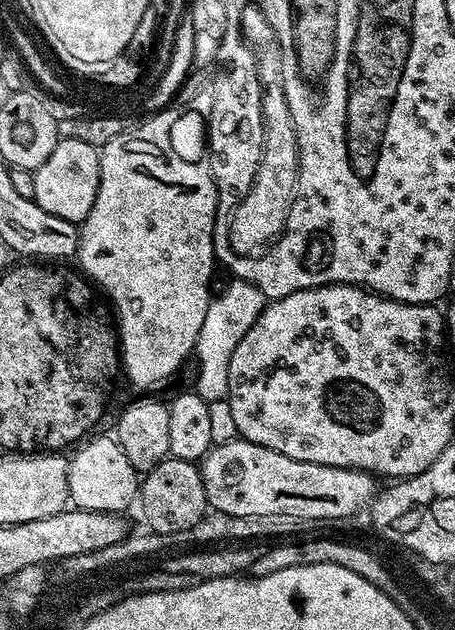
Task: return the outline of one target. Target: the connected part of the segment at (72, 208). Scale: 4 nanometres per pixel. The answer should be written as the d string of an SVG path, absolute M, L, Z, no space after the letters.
M60 138L53 153L45 157L45 165L33 172L35 180L32 199L41 205L41 209L45 209L45 213L53 213L53 217L61 217L76 225L82 224L83 219L89 217L89 209L93 209L93 201L97 201L101 177L99 153L100 148L88 142Z

